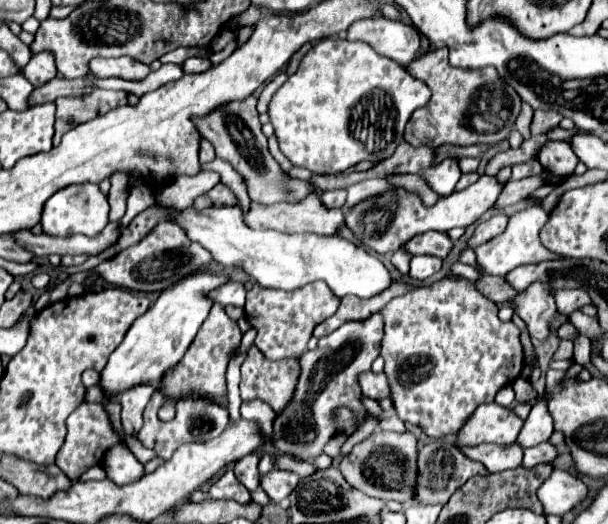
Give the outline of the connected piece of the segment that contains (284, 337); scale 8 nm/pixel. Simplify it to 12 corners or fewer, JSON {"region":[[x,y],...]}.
{"region":[[258,283],[246,319],[268,359],[300,357],[340,299],[324,285]]}

